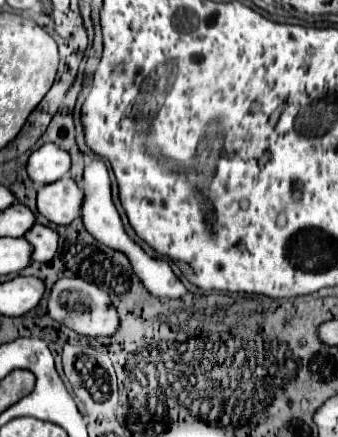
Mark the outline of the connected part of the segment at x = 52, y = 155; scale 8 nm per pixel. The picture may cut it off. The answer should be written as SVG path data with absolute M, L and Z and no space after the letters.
M43 144L39 150L35 150L27 164L27 172L37 186L45 186L59 180L63 174L69 172L69 168L71 168L69 152L53 144L49 146Z

